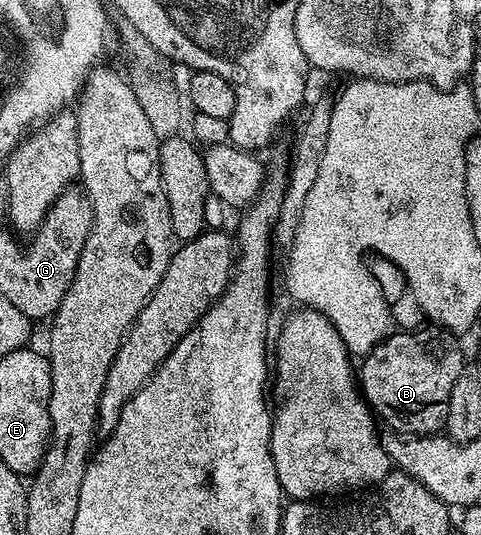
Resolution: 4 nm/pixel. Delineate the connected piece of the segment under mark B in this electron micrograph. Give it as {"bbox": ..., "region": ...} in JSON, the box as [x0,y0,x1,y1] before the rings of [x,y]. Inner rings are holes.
{"bbox":[360,324,464,436],"region":[[[426,324],[423,330],[391,333],[361,359],[360,390],[371,411],[403,436],[439,433],[446,425],[452,384],[460,376],[464,359],[459,335],[441,326]]]}

